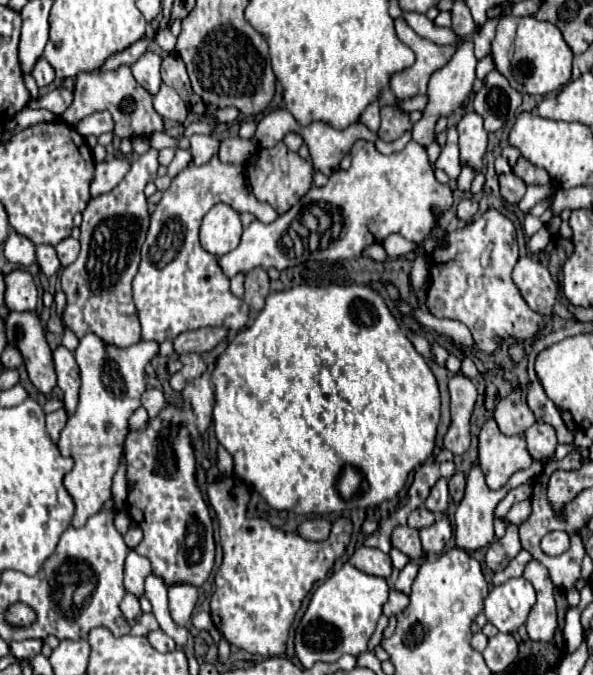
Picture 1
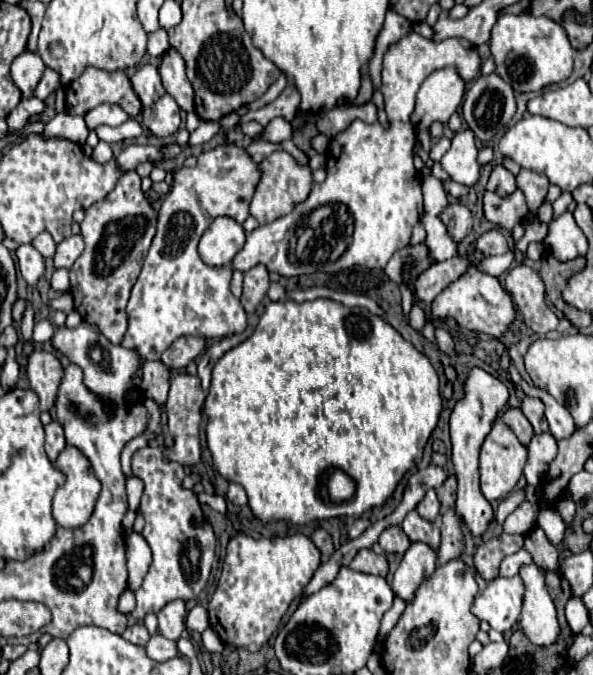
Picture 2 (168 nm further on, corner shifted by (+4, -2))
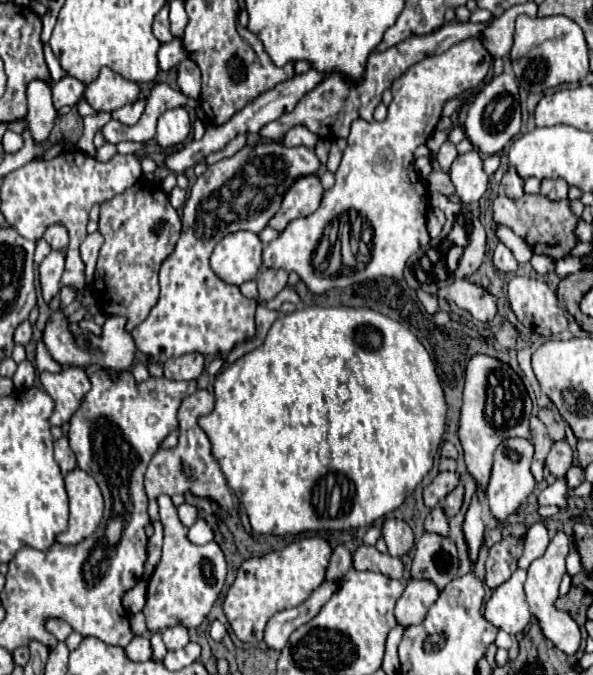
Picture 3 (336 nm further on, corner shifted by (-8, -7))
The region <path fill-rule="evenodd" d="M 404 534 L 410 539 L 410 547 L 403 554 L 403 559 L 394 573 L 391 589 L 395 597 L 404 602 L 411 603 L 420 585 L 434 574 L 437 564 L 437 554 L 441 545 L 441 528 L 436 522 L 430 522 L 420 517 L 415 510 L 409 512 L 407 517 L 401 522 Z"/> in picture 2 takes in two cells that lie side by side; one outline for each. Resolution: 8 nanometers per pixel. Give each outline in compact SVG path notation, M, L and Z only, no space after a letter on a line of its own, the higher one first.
M415 510L409 512L407 517L401 522L401 528L404 534L413 543L424 543L439 552L441 545L441 528L436 522L430 522L420 517L419 513Z
M424 543L410 544L394 573L391 589L395 597L411 603L420 585L434 574L437 552Z

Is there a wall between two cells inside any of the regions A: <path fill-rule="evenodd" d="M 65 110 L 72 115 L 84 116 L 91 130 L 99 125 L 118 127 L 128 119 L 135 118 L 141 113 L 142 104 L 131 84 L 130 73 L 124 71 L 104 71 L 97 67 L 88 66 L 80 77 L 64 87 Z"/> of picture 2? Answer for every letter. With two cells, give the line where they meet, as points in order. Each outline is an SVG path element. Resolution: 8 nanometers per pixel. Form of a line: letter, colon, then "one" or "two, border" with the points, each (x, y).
A: two, border (85, 116), (96, 105), (110, 102), (118, 104), (131, 117)

